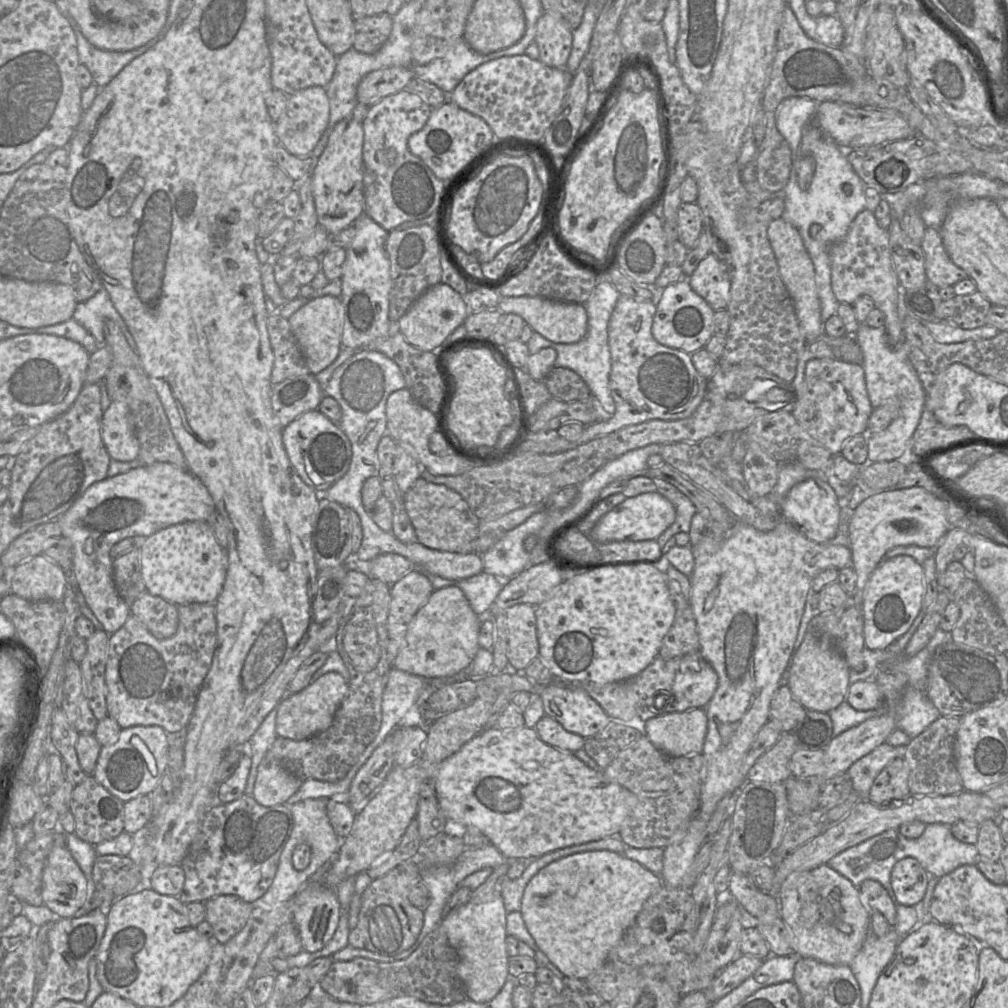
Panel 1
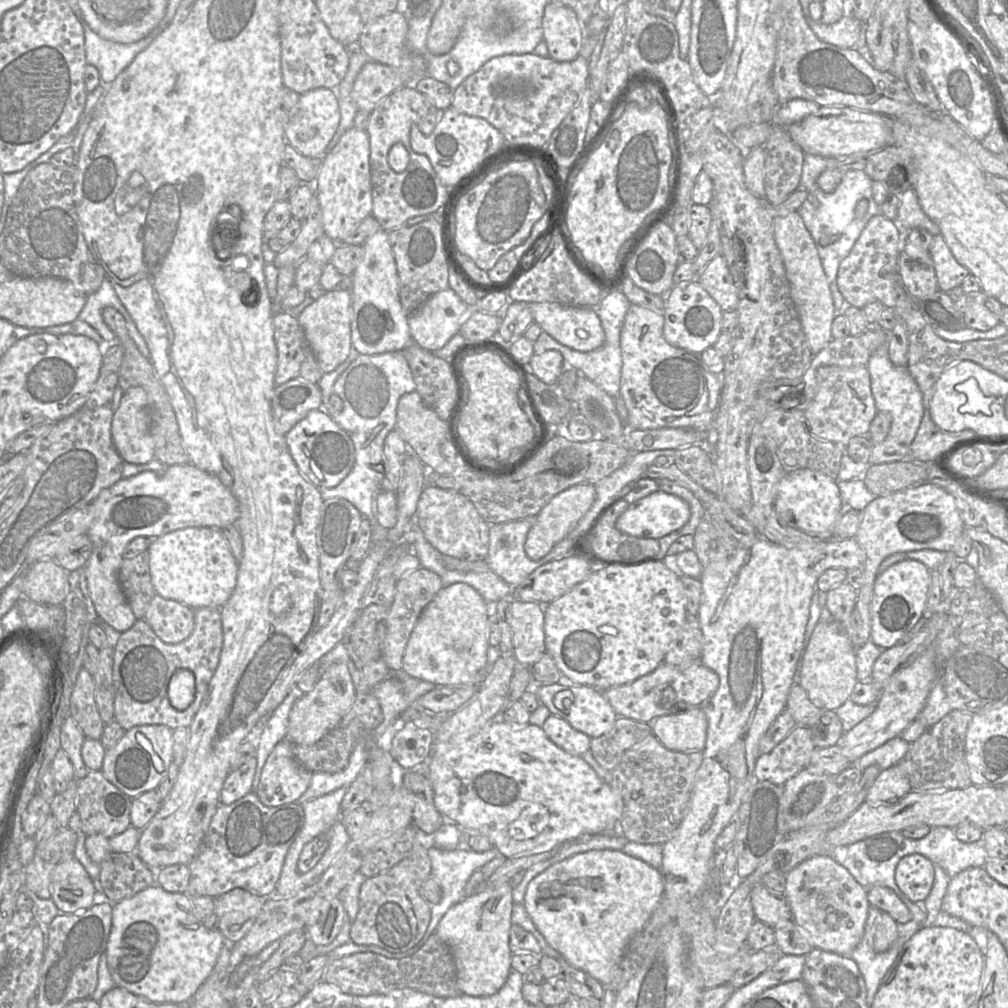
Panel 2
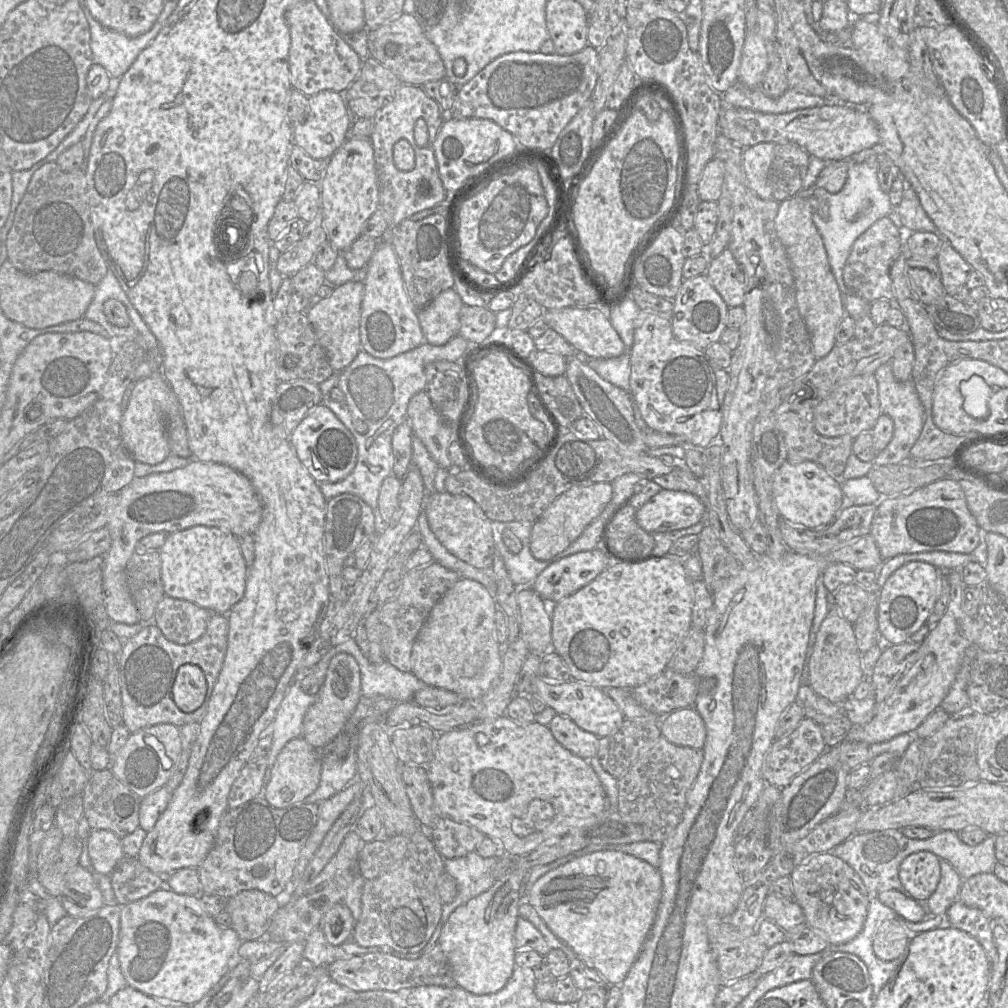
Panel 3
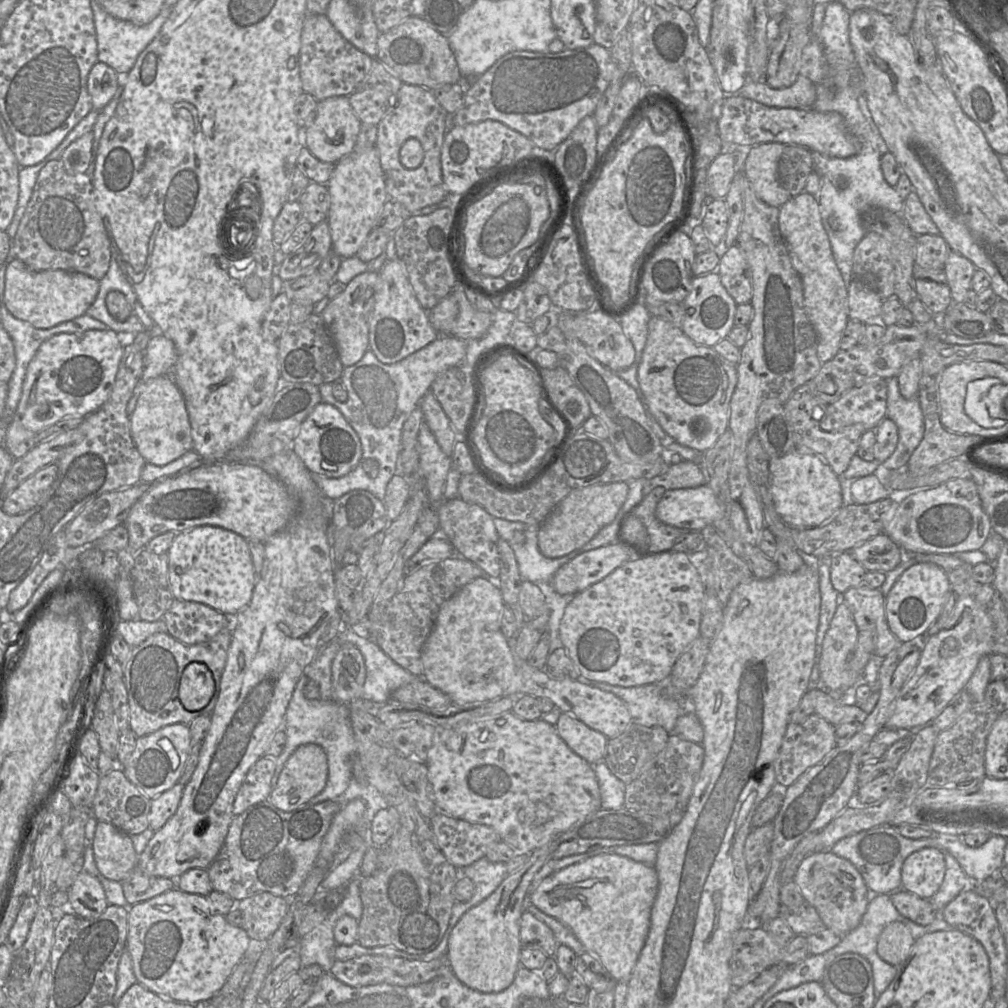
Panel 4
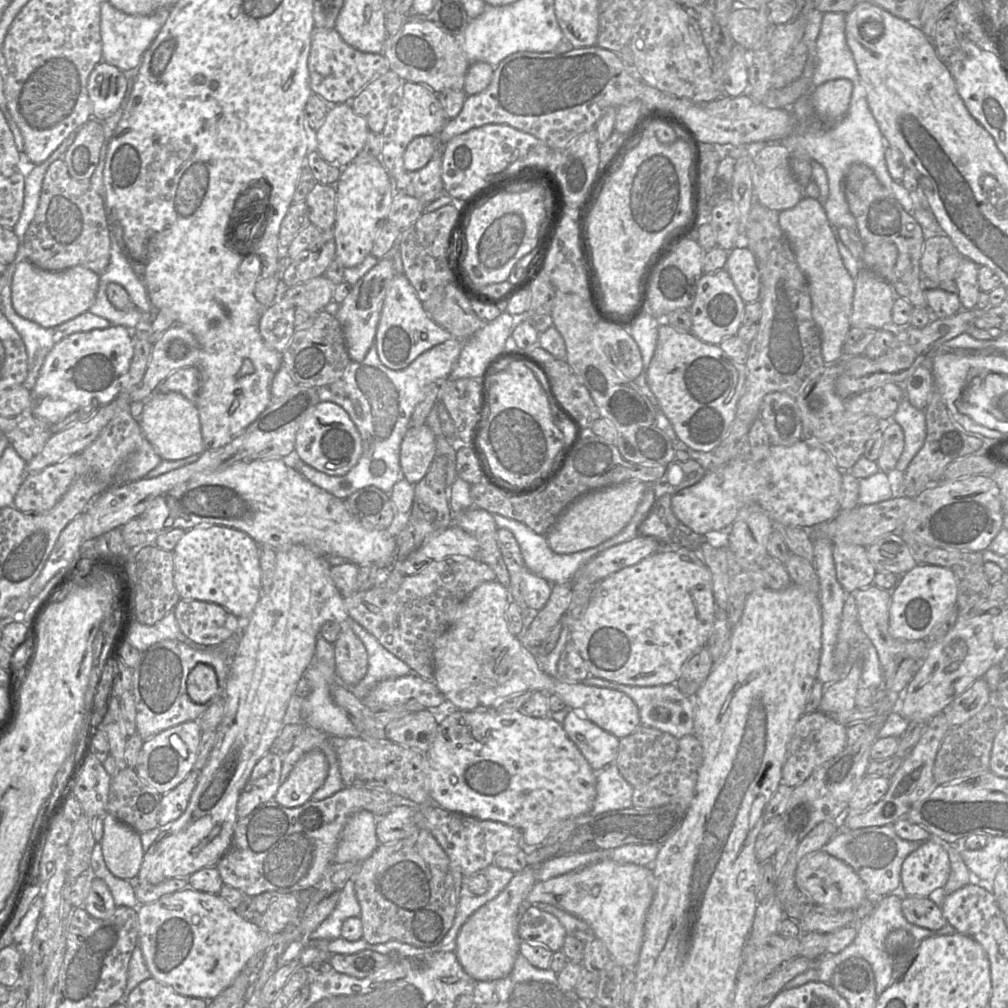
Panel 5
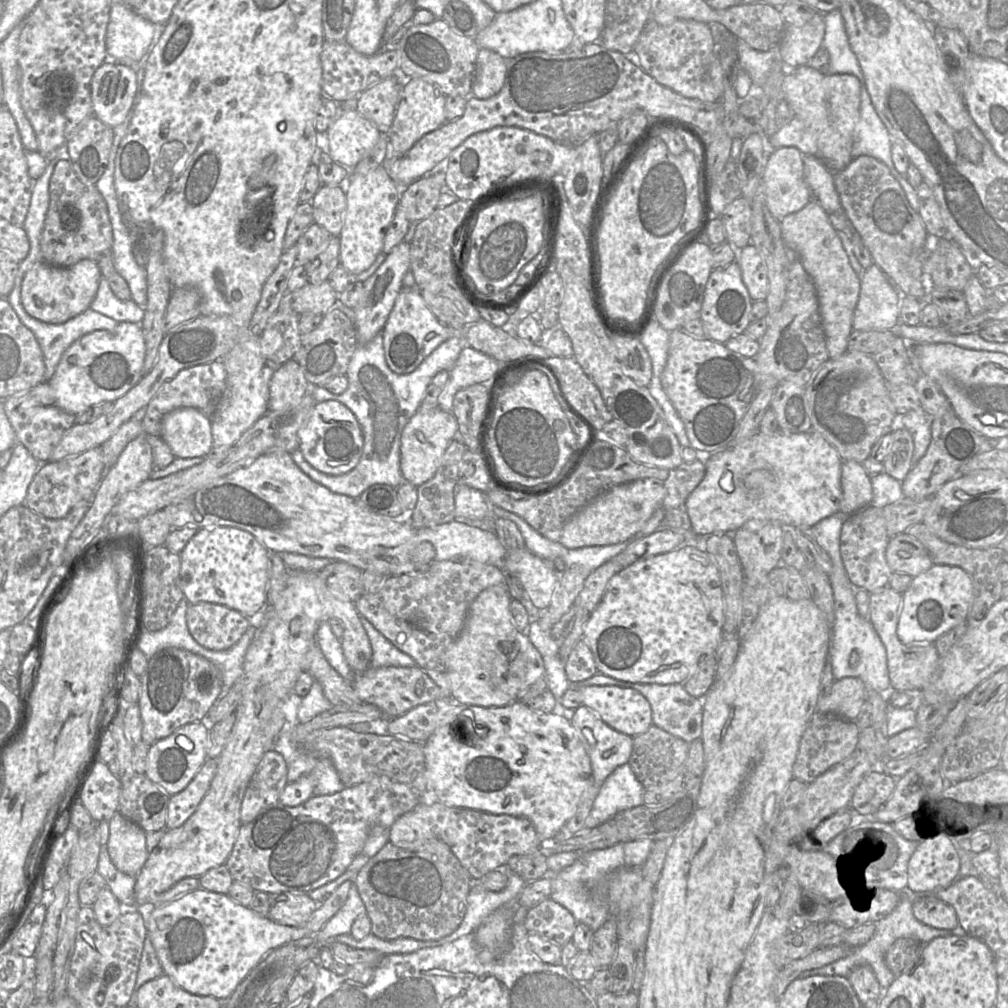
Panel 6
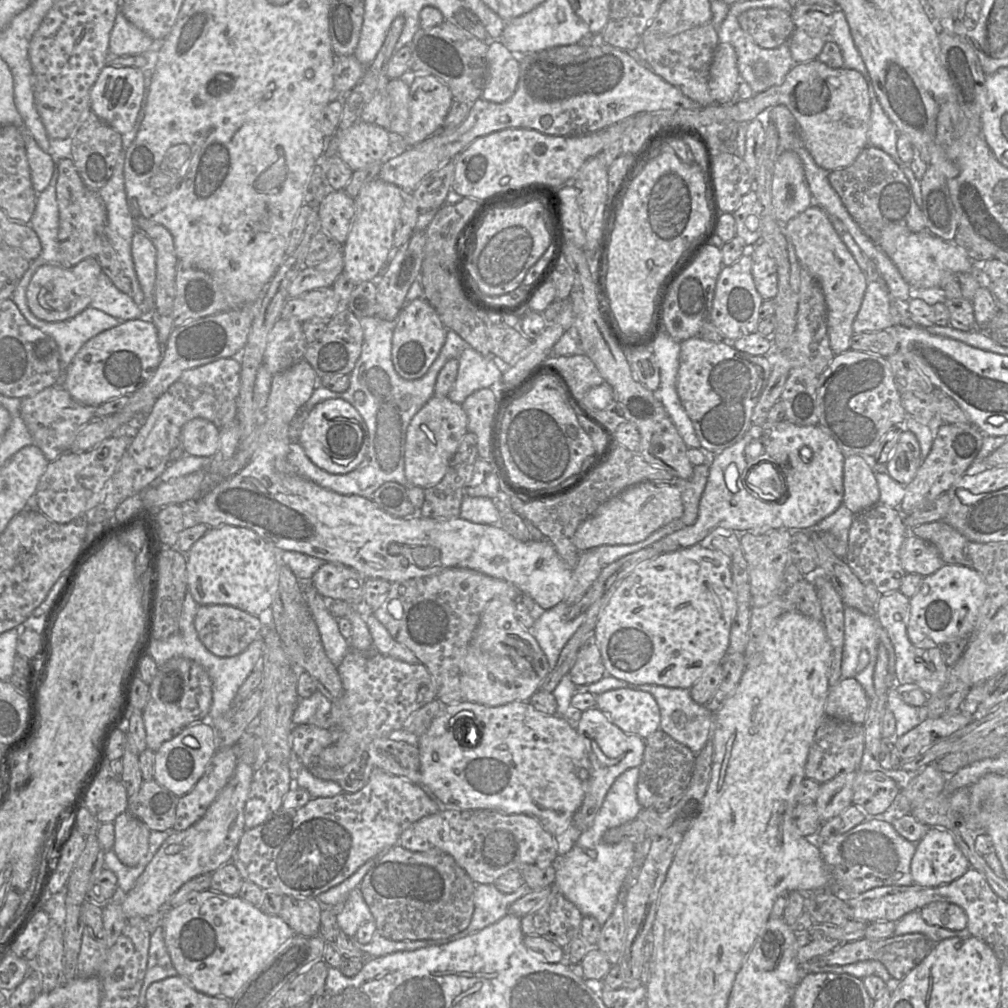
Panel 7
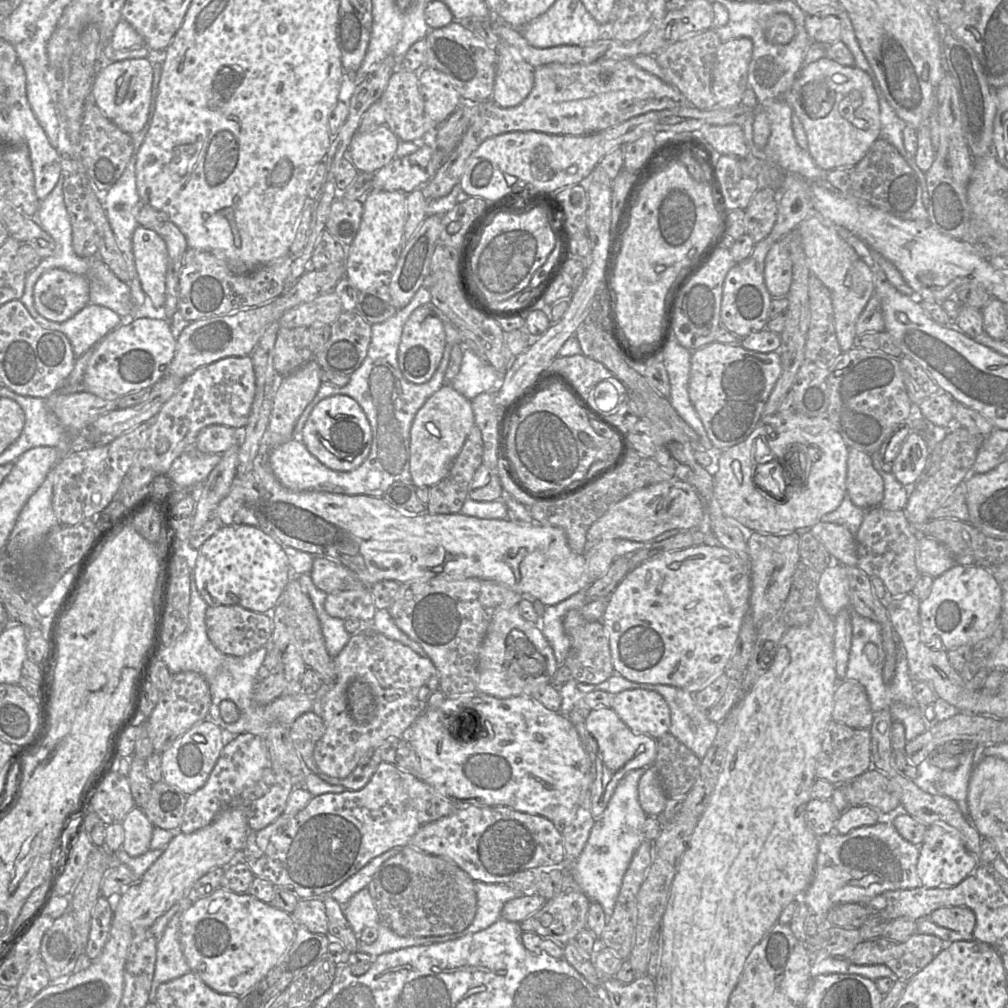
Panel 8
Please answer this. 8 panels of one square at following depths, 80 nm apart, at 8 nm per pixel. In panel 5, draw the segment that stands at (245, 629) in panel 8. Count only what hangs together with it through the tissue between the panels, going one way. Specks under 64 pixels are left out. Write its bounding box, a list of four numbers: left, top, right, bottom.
[173,599,243,647]

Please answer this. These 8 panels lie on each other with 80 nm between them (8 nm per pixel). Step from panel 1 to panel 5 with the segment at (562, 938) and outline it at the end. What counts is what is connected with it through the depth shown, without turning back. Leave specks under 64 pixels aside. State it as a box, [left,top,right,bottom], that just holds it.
[526,859,656,971]

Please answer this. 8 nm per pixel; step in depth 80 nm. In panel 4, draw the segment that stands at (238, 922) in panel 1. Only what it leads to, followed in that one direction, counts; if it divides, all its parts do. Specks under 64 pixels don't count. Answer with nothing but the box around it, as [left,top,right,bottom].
[236,892,289,940]

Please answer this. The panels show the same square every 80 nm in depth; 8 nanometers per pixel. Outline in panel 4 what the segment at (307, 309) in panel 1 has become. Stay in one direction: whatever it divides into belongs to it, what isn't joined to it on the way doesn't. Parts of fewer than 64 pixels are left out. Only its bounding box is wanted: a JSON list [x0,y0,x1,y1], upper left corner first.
[321,271,378,367]

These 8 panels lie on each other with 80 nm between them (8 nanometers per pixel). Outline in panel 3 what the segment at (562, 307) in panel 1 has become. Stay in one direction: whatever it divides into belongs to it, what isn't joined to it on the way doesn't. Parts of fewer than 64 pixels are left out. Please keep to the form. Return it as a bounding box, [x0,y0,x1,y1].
[543,306,625,359]

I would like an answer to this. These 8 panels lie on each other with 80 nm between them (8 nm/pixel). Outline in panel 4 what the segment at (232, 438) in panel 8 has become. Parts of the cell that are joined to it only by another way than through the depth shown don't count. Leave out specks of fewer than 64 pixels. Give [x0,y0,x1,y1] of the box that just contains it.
[129,375,193,465]

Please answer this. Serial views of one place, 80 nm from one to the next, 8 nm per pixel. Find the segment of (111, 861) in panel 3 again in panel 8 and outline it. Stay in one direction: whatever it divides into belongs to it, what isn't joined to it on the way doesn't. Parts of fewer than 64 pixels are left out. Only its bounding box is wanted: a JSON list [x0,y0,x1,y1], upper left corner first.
[121,808,154,857]

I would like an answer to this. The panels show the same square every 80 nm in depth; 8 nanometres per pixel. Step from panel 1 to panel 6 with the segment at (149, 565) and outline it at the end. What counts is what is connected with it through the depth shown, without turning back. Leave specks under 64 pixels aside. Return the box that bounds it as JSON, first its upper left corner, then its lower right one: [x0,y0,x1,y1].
[179,526,269,619]

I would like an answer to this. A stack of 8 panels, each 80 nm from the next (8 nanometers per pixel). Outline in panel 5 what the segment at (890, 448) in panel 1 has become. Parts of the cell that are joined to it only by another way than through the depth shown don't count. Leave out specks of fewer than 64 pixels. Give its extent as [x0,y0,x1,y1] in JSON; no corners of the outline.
[893,398,926,471]

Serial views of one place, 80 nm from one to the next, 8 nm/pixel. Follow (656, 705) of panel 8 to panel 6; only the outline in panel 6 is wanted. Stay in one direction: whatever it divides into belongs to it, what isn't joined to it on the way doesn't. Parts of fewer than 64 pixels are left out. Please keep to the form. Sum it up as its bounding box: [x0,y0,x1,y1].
[577,686,652,737]

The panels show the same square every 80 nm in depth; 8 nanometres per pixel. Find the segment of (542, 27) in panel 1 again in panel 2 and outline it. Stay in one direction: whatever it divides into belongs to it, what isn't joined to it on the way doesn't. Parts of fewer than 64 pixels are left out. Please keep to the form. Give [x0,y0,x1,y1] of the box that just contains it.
[542,1,583,62]

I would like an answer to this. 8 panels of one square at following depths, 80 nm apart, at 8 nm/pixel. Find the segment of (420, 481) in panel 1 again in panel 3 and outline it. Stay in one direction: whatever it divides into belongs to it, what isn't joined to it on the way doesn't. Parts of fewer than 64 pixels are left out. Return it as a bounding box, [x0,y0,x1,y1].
[423,491,496,569]

